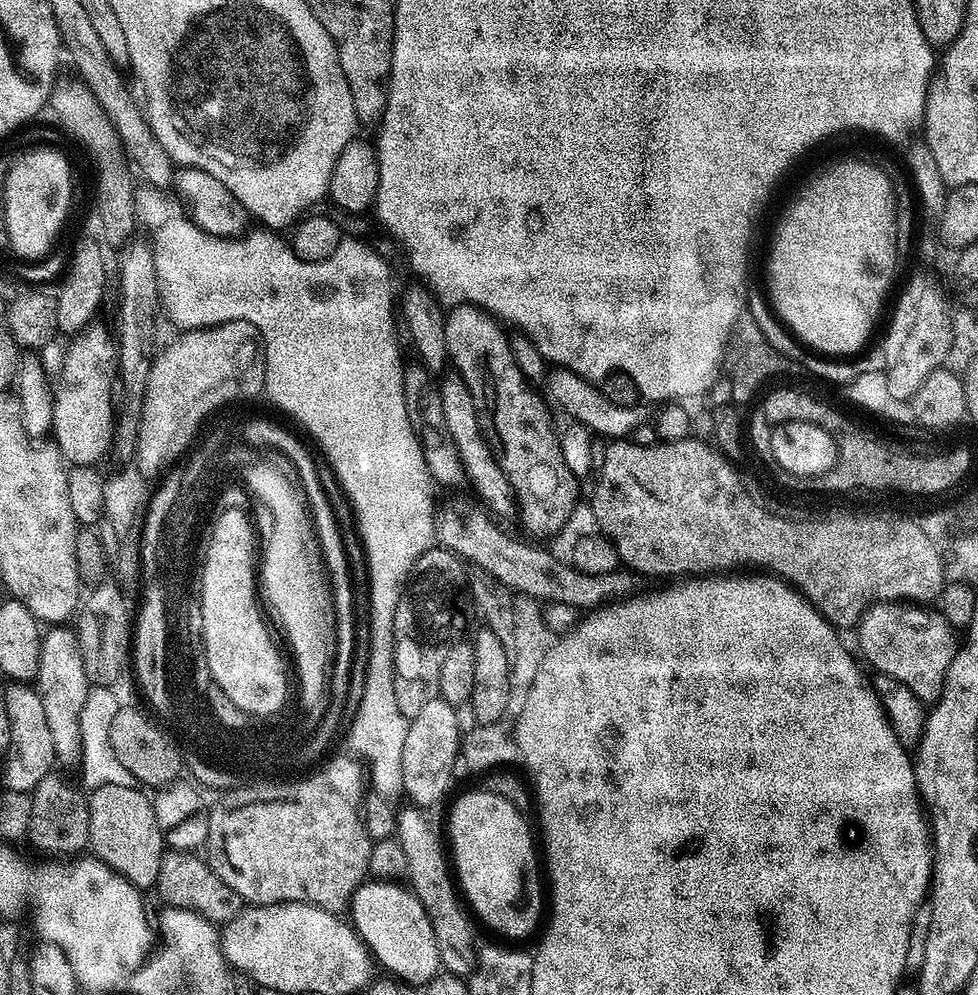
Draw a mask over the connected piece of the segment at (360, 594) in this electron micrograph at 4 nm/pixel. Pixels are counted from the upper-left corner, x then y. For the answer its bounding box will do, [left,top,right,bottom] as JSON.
[319,467,370,734]

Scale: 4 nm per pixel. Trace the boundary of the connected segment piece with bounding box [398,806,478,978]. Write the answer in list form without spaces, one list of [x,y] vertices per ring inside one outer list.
[[[401,807],[398,812],[398,839],[402,850],[406,850],[407,879],[412,880],[410,890],[422,902],[430,918],[434,938],[438,942],[438,954],[443,971],[468,978],[476,969],[478,943],[476,944],[475,938],[472,937],[472,924],[468,921],[469,913],[458,895],[445,845],[444,848],[440,845],[435,830],[428,825],[428,820],[424,817],[427,815],[419,807],[407,807],[404,809]]]

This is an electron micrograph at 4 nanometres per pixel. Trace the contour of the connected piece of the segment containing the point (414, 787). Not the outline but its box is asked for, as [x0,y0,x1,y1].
[402,698,460,810]

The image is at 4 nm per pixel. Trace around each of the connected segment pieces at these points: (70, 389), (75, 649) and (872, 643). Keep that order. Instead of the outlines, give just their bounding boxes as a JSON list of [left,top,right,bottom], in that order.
[[51,322,118,466],[34,626,90,769],[858,602,958,702]]

